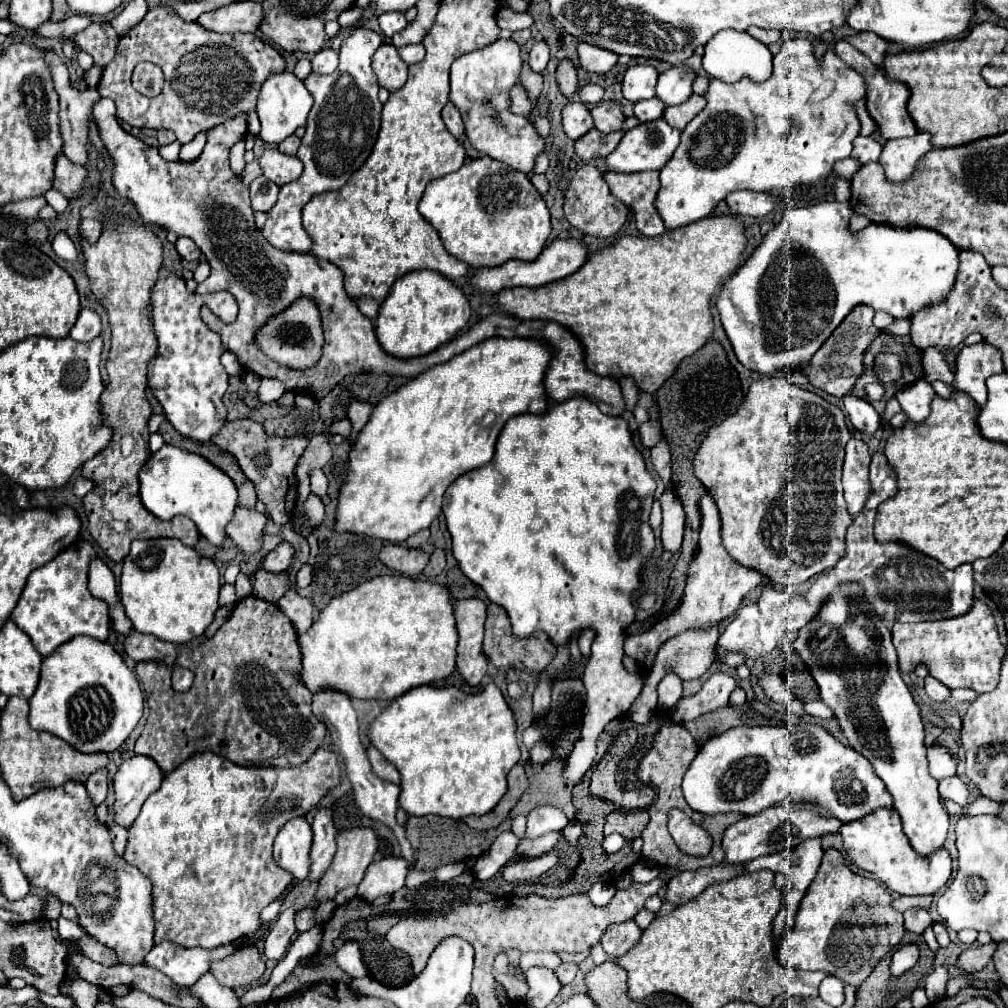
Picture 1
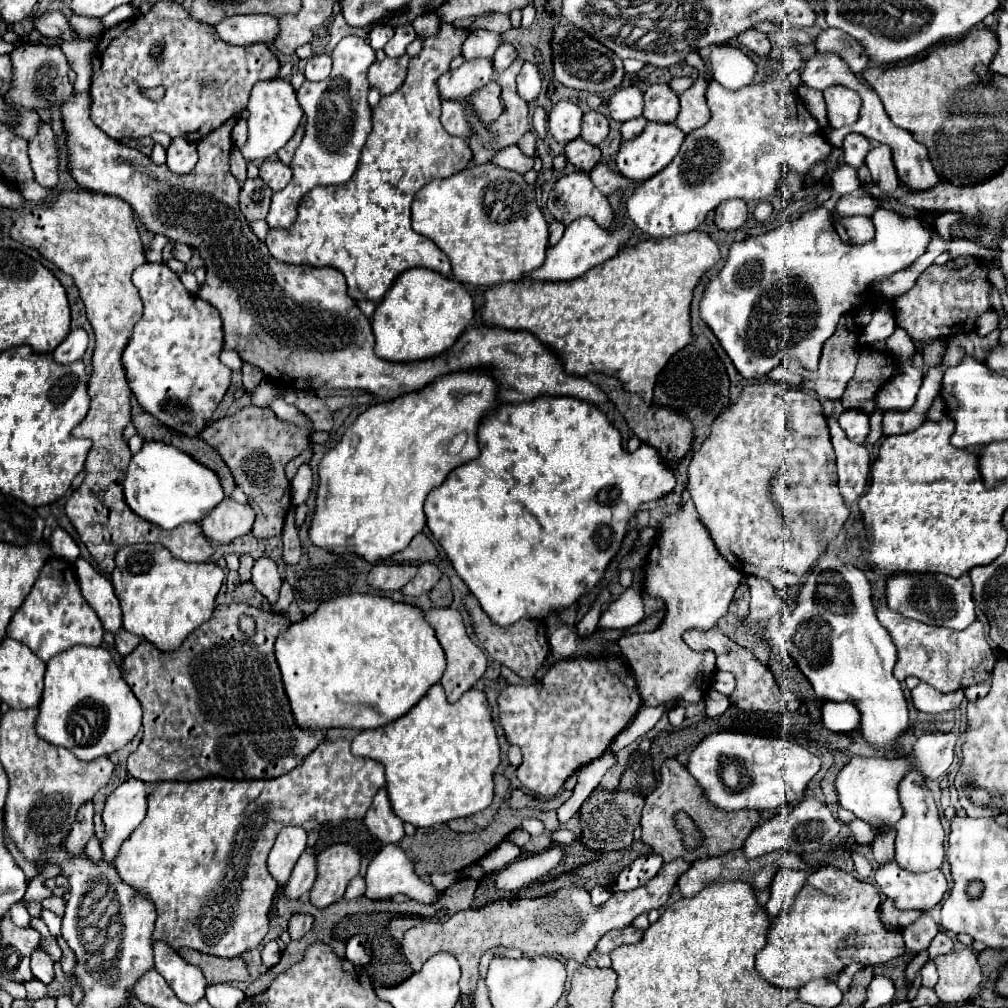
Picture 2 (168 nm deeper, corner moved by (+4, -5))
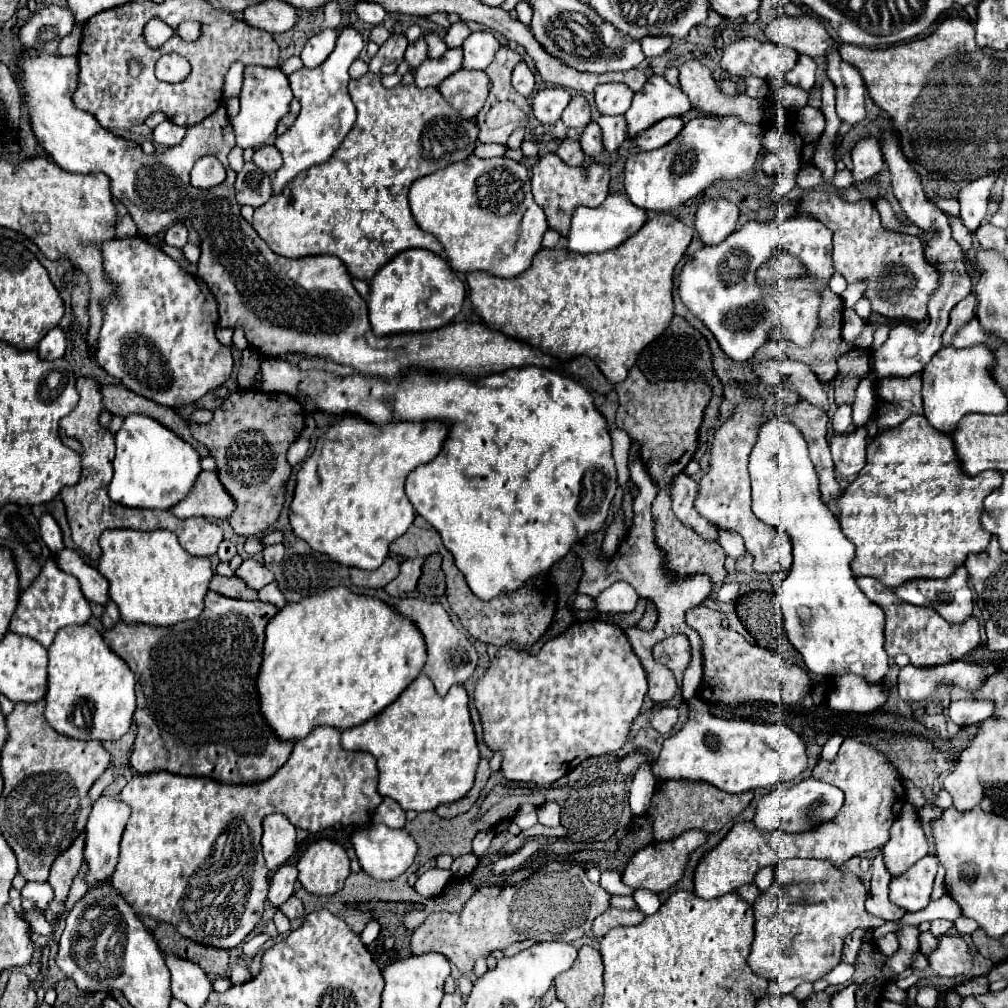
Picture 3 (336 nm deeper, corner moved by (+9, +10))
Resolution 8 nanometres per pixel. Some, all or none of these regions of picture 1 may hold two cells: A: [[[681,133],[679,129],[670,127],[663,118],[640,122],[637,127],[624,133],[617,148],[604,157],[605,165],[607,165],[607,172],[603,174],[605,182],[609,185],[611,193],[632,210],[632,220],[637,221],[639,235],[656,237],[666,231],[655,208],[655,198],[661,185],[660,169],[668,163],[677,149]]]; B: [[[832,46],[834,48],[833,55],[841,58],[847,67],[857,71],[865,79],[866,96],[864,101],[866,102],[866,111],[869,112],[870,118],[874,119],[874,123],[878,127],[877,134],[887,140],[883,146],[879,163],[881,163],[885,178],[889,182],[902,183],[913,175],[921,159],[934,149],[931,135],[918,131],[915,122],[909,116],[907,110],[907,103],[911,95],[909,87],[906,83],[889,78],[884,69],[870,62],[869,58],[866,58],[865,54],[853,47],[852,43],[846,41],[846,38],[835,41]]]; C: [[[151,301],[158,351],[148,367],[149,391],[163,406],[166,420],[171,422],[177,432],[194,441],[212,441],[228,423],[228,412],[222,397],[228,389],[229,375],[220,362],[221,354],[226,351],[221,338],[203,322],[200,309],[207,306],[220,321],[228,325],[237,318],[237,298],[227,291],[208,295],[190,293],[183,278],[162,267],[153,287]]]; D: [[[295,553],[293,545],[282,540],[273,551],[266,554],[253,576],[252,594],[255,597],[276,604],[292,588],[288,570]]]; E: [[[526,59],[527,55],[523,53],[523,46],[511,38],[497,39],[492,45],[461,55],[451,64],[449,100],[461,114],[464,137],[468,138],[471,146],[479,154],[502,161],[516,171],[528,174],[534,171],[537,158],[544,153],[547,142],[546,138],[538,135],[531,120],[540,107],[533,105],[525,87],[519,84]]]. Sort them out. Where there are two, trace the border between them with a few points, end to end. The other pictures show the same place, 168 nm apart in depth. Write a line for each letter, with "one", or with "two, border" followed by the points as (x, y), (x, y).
A: two, border (659, 171), (647, 169), (627, 173), (607, 172)
B: two, border (918, 131), (911, 136), (887, 140)
C: one
D: two, border (261, 566), (274, 573), (287, 571)
E: two, border (518, 84), (508, 93), (510, 98), (509, 108), (514, 113), (530, 119)

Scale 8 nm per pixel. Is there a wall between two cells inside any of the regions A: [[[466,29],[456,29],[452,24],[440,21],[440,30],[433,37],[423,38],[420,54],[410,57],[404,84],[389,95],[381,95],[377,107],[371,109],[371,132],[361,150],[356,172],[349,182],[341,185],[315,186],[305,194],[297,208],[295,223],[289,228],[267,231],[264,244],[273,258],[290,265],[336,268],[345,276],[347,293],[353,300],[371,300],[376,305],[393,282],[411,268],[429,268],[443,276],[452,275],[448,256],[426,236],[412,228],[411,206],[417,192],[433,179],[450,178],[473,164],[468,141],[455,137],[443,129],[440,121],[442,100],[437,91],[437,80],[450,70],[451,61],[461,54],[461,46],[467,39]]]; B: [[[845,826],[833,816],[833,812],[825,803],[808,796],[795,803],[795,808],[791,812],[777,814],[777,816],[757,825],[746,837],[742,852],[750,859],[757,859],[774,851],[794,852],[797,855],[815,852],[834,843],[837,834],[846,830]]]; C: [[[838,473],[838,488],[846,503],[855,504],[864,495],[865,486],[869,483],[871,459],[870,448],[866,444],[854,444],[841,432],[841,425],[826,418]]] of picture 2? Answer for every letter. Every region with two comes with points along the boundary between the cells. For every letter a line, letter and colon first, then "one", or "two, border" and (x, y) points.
A: one
B: one
C: one

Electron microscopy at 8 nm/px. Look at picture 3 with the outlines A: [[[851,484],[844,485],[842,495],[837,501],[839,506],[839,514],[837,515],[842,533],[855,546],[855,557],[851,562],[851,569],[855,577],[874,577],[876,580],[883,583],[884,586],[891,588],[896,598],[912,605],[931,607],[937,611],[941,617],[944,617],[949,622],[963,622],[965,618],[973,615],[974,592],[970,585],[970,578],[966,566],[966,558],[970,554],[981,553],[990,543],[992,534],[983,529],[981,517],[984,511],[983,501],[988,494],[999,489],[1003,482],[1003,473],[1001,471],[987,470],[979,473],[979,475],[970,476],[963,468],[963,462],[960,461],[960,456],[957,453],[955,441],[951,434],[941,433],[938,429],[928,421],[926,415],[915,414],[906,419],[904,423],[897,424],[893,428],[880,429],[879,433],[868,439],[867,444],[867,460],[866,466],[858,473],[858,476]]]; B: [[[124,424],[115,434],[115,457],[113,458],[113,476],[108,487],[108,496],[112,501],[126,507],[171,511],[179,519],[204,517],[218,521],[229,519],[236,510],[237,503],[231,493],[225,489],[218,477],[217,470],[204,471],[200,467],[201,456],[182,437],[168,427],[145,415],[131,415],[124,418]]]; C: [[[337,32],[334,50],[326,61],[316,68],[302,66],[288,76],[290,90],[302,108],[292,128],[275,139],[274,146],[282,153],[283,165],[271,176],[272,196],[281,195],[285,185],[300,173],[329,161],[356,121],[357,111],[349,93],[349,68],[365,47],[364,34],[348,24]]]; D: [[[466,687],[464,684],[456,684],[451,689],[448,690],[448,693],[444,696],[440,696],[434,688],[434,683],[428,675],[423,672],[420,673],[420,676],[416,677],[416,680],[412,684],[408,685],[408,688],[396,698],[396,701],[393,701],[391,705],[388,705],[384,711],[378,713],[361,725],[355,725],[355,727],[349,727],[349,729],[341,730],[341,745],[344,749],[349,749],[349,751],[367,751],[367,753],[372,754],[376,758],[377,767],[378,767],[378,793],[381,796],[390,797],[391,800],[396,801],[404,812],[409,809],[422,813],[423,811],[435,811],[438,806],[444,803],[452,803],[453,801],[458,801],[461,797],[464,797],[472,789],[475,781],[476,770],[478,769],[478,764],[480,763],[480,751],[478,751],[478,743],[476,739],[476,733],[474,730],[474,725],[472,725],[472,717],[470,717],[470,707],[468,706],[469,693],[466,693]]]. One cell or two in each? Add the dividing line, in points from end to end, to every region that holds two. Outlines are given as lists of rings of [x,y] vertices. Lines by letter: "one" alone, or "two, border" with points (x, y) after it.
A: two, border (962, 564), (945, 577), (912, 578), (891, 588)
B: two, border (202, 469), (194, 487), (170, 510)
C: one
D: one

